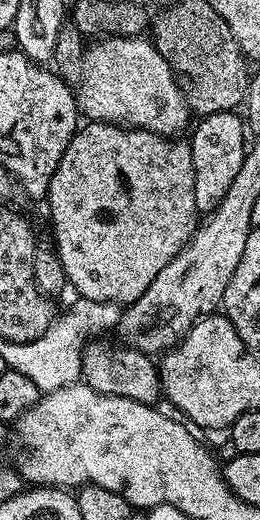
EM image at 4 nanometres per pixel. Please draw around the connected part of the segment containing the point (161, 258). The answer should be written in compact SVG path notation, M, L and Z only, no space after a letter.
M88 121L82 128L76 130L75 135L69 140L69 148L65 148L65 156L61 156L61 164L57 164L57 172L53 172L53 180L47 189L45 205L51 209L51 226L55 229L53 249L59 256L70 289L75 289L74 293L78 297L98 302L116 304L136 302L149 288L149 284L157 280L157 272L161 272L161 268L165 268L165 264L169 264L173 256L177 256L177 252L185 248L185 244L195 234L196 225L200 221L197 200L193 196L193 156L190 141L172 140L161 134L150 134L148 130L124 128L116 126L114 122Z

